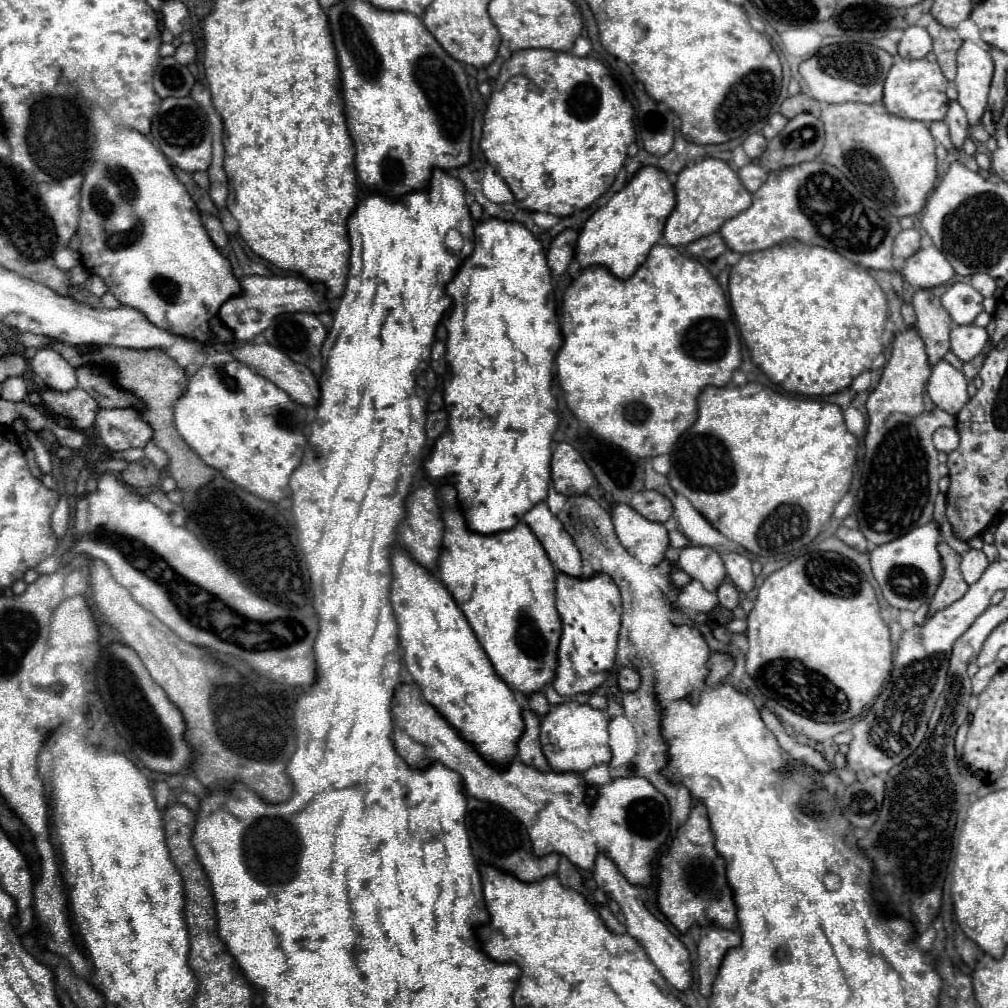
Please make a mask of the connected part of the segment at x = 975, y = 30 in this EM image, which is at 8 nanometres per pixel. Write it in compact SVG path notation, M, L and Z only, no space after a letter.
M970 16L968 20L962 20L956 28L950 28L950 30L956 30L956 34L962 38L962 42L968 39L970 42L974 42L974 44L980 44L980 46L988 48L988 52L992 52L992 48L994 48L994 46L988 46L988 44L980 38L980 28L976 26L976 22L974 22Z

